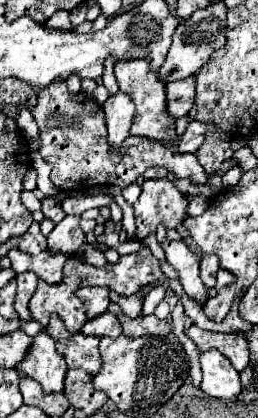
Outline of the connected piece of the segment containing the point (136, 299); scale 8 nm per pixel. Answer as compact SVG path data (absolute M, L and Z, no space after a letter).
M154 283L148 284L130 296L121 296L114 290L110 290L109 298L112 302L117 303L121 307L126 316L136 318L141 314L143 293L146 295L154 287L156 287Z

